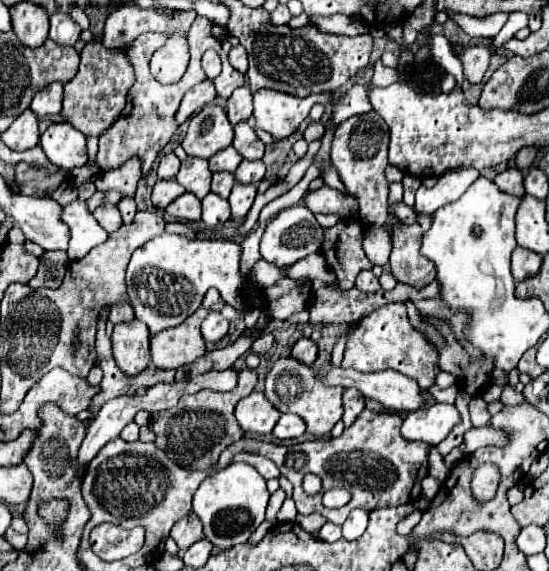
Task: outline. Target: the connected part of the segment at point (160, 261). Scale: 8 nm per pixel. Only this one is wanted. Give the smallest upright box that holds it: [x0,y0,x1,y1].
[127,234,247,334]

